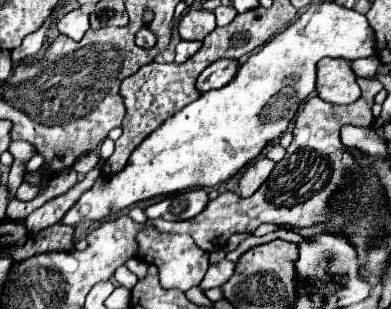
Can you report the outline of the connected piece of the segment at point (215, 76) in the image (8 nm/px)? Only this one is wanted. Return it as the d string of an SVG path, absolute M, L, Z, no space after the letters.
M219 60L213 62L209 68L203 70L203 74L197 78L195 88L203 94L215 88L223 88L225 84L229 84L237 72L237 60Z

